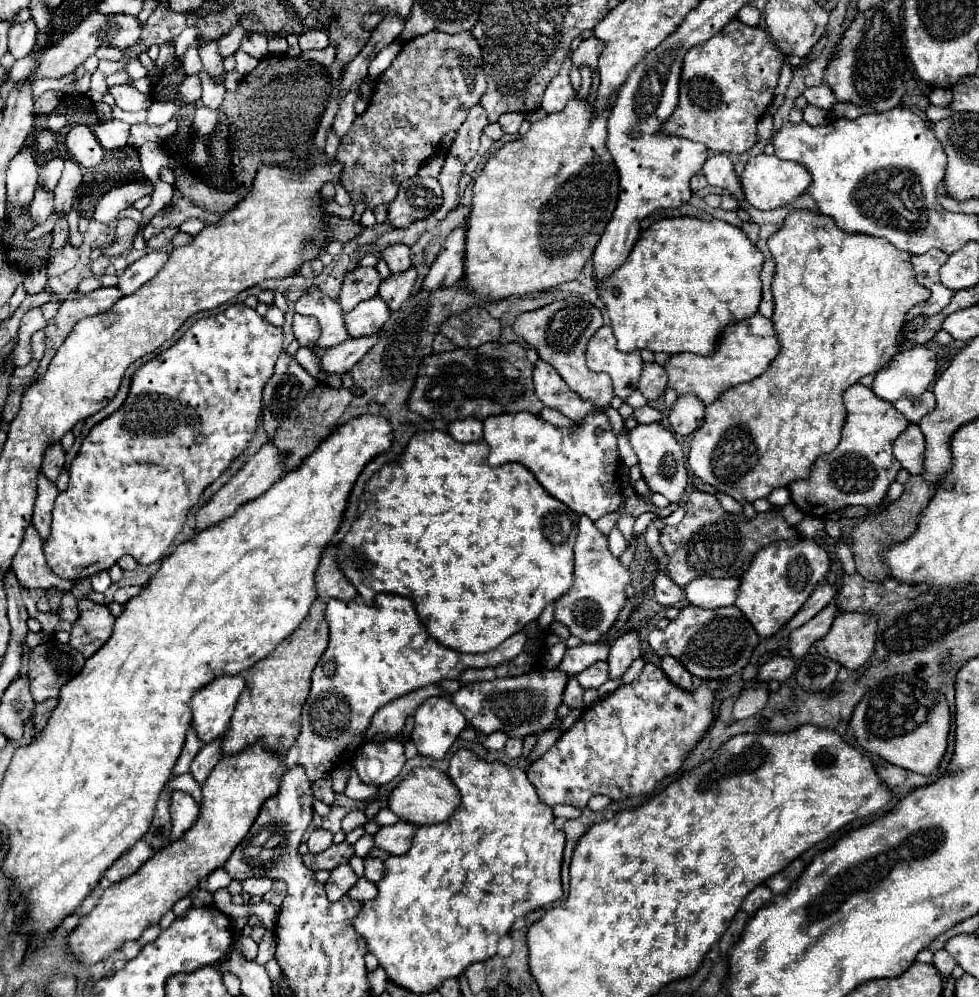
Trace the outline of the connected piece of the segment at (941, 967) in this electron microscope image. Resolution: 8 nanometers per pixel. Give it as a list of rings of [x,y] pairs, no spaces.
[[[940,949],[940,951],[936,951],[934,953],[934,961],[932,961],[932,965],[940,971],[940,975],[944,977],[944,981],[946,981],[946,977],[952,973],[952,969],[956,967],[956,961],[950,957],[950,953],[946,951],[946,949]]]

